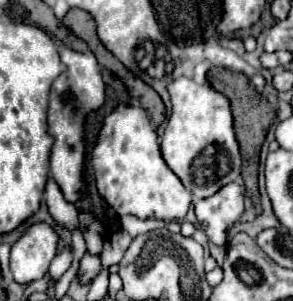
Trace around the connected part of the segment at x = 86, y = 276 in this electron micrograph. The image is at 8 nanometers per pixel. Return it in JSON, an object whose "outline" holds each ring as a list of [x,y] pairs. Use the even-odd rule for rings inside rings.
{"outline":[[[86,251],[76,273],[77,281],[81,285],[89,285],[99,275],[99,271],[101,271],[101,257]]]}

